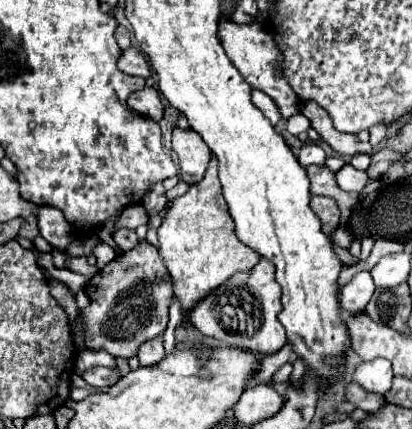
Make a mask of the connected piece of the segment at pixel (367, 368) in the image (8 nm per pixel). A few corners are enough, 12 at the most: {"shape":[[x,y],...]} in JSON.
{"shape":[[386,359],[364,361],[352,373],[356,383],[386,393],[394,377]]}

